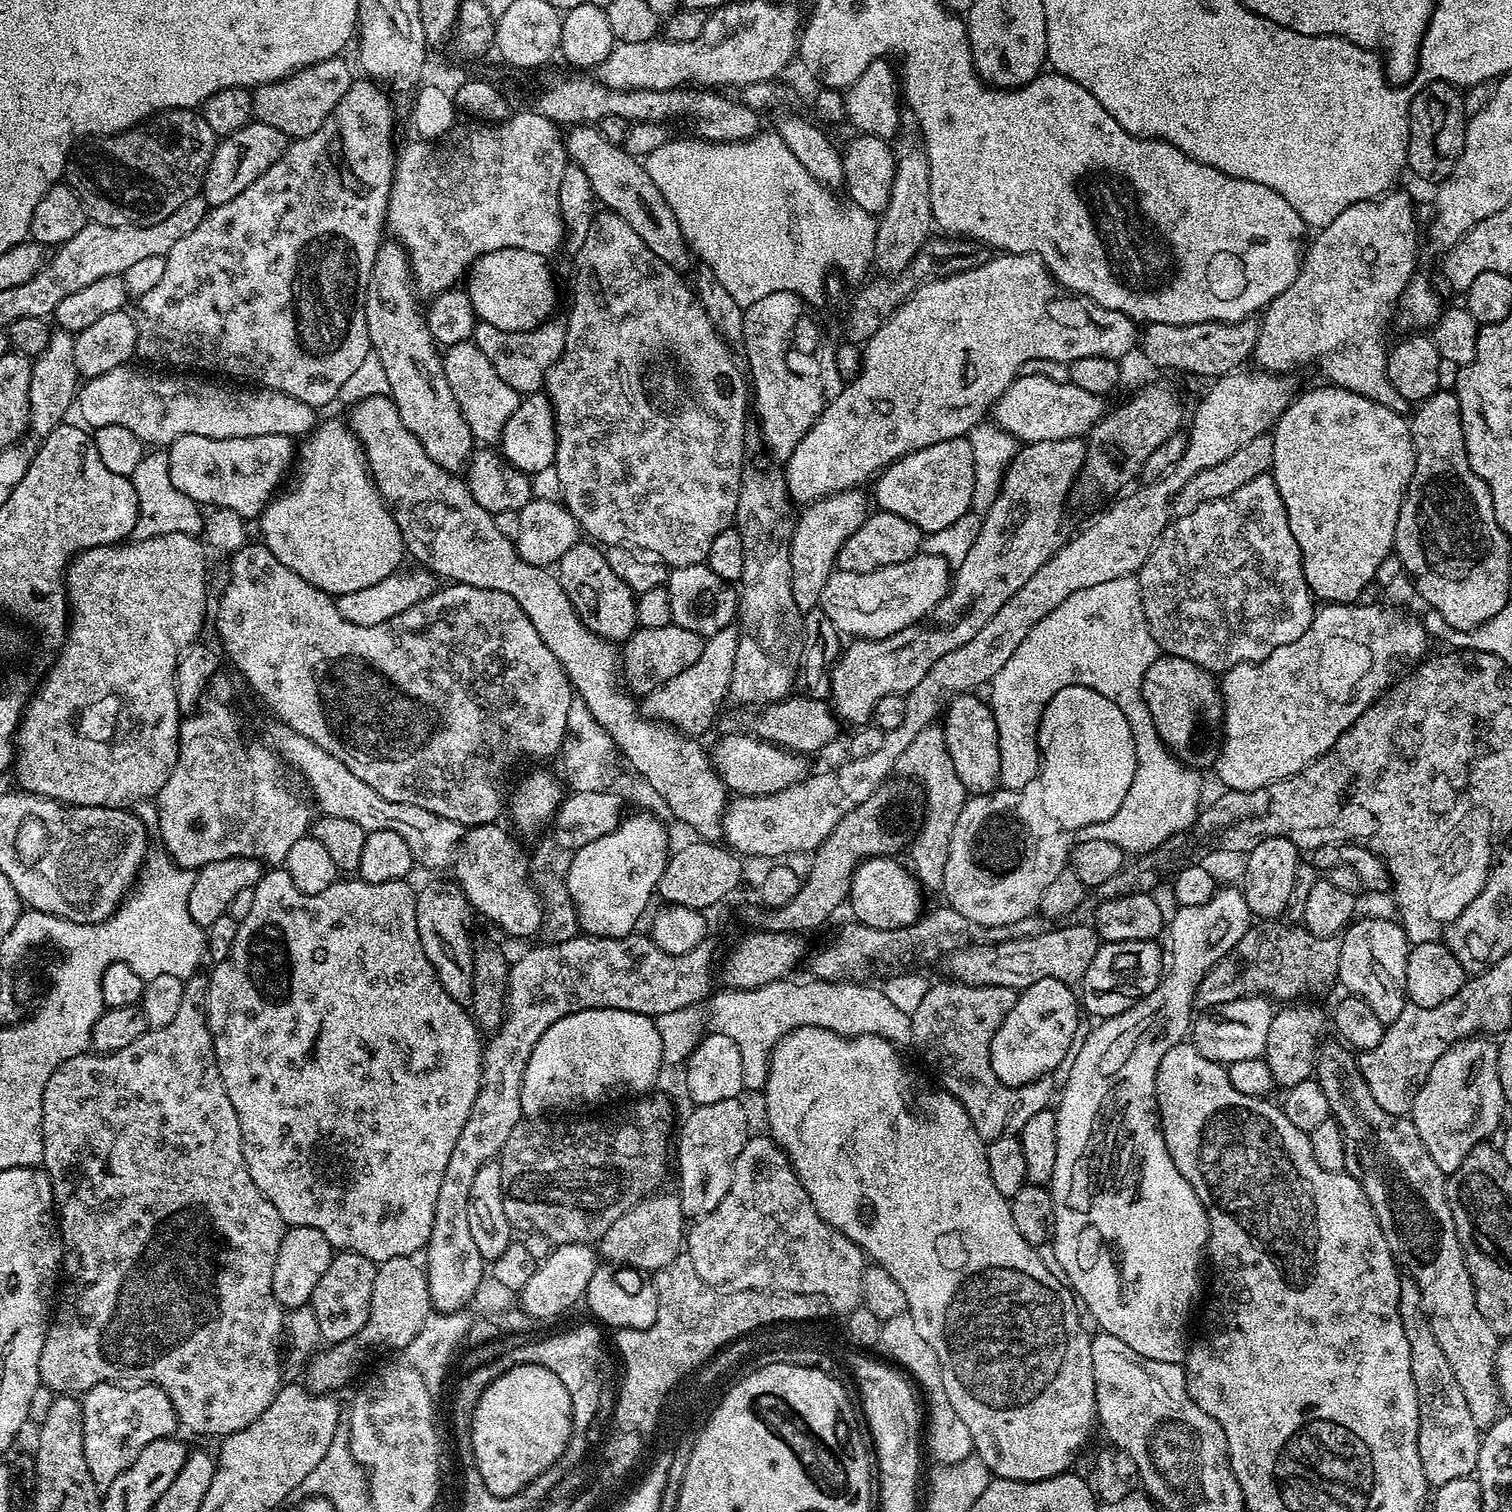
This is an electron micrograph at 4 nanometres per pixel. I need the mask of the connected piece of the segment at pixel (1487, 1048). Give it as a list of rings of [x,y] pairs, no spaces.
[[[1484,1034],[1467,1036],[1465,1040],[1458,1041],[1430,1070],[1426,1082],[1418,1090],[1418,1098],[1414,1098],[1414,1106],[1410,1113],[1410,1119],[1414,1130],[1418,1130],[1418,1138],[1422,1138],[1422,1146],[1426,1146],[1426,1154],[1434,1158],[1438,1170],[1450,1174],[1462,1166],[1462,1158],[1474,1150],[1474,1146],[1485,1143],[1492,1135],[1497,1135],[1498,1129],[1505,1123],[1504,1091],[1500,1081],[1498,1062],[1500,1050],[1495,1039]]]

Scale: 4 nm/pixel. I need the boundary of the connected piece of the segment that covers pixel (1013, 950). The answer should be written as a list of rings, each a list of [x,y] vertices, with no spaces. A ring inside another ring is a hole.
[[[1091,923],[1068,924],[1065,928],[1054,926],[1046,934],[1020,940],[1003,940],[1001,944],[965,943],[948,957],[948,972],[953,981],[962,984],[1002,986],[1023,990],[1042,978],[1058,978],[1062,983],[1076,986],[1081,983],[1094,962],[1102,943],[1099,933]]]

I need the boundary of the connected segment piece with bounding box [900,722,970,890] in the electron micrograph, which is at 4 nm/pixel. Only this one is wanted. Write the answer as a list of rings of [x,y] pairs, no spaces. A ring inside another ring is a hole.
[[[939,723],[928,724],[914,738],[914,742],[910,742],[908,754],[900,760],[900,768],[904,769],[904,772],[920,776],[929,788],[928,822],[924,833],[921,833],[920,840],[906,848],[909,860],[907,863],[910,865],[912,875],[925,889],[943,889],[946,858],[950,854],[950,834],[954,834],[954,824],[958,822],[958,814],[962,814],[962,806],[970,793],[958,779],[958,773],[954,771],[954,762],[950,762],[950,750],[946,750],[944,730]]]

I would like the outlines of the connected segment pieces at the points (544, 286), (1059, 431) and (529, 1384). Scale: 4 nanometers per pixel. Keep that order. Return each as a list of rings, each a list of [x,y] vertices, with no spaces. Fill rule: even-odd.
[[[503,248],[479,256],[466,276],[466,291],[477,317],[507,332],[525,332],[553,319],[556,280],[548,264],[551,263],[542,254],[521,248]]]
[[[1017,376],[994,405],[995,423],[1019,441],[1029,444],[1043,440],[1074,439],[1091,432],[1105,414],[1105,397],[1099,392],[1084,390],[1082,386],[1061,380],[1051,376]]]
[[[536,1364],[514,1365],[505,1370],[485,1386],[472,1416],[472,1458],[478,1466],[478,1474],[482,1474],[486,1490],[495,1496],[521,1495],[531,1480],[538,1479],[563,1454],[572,1432],[574,1433],[572,1394],[558,1380],[557,1374]]]

